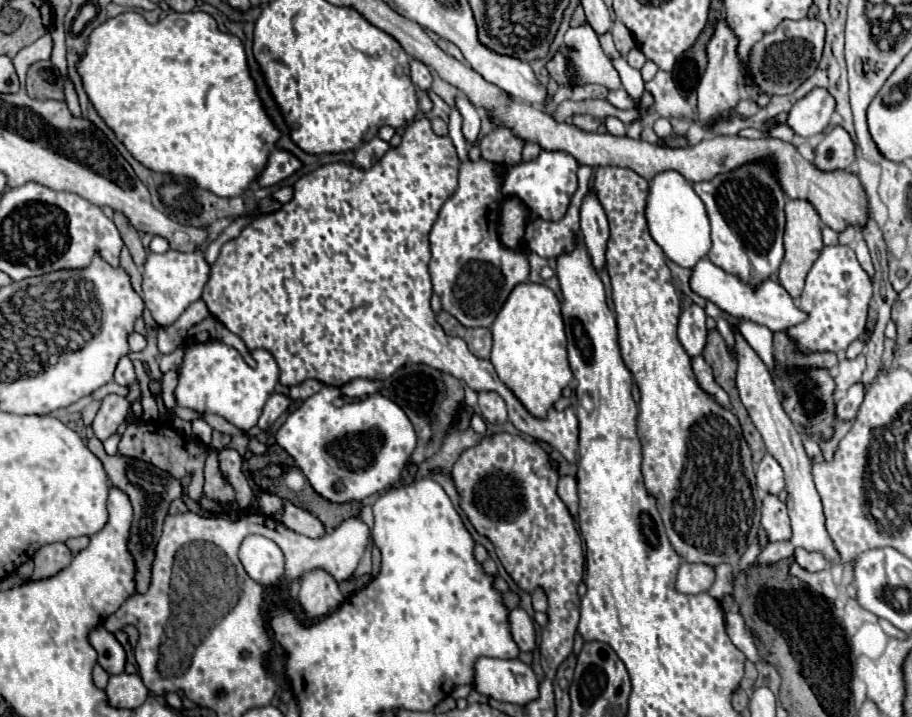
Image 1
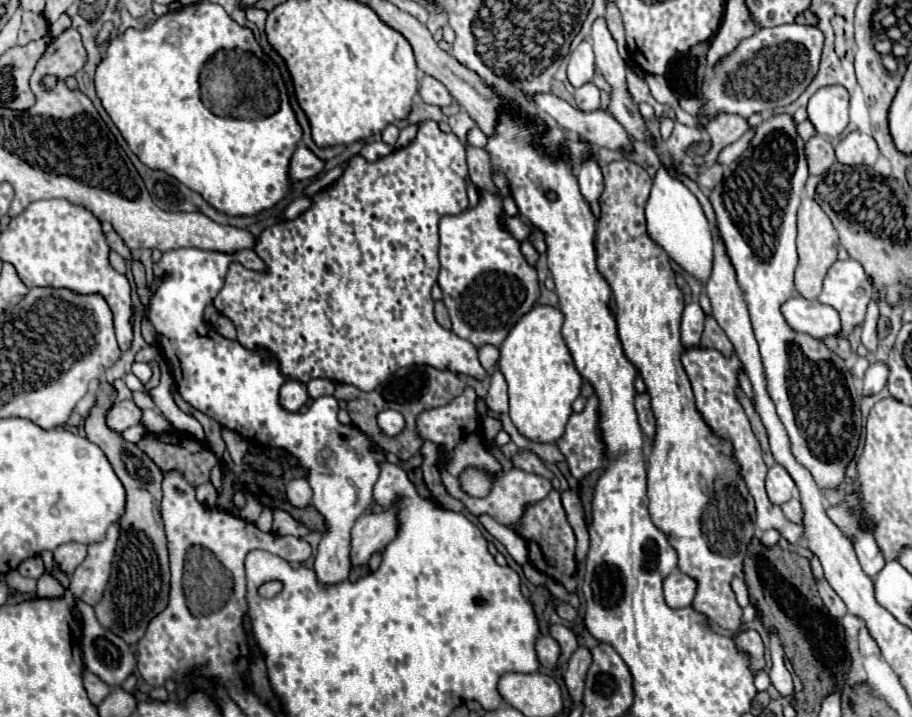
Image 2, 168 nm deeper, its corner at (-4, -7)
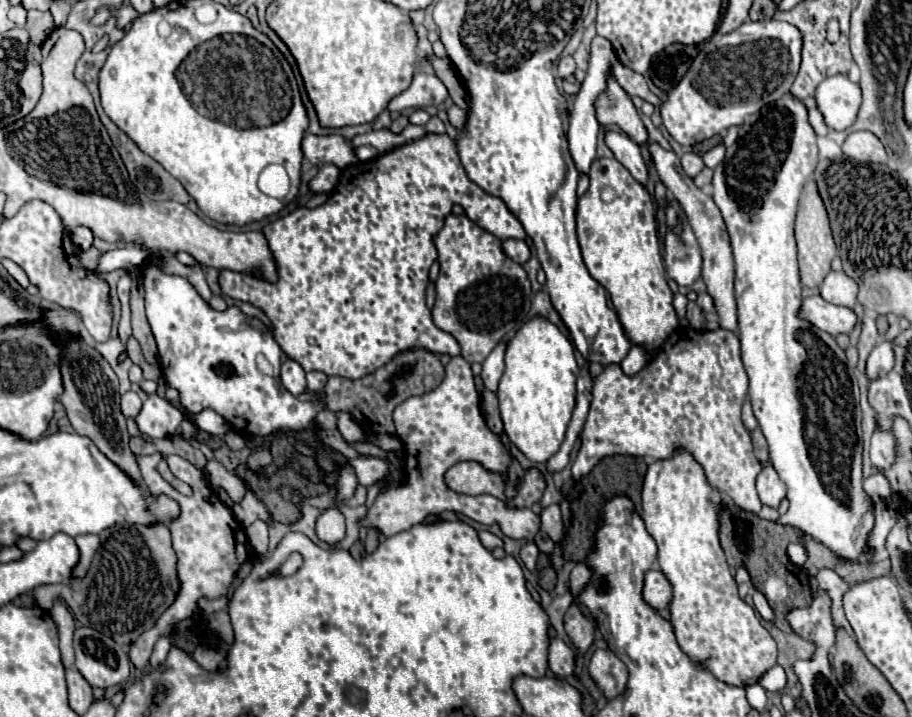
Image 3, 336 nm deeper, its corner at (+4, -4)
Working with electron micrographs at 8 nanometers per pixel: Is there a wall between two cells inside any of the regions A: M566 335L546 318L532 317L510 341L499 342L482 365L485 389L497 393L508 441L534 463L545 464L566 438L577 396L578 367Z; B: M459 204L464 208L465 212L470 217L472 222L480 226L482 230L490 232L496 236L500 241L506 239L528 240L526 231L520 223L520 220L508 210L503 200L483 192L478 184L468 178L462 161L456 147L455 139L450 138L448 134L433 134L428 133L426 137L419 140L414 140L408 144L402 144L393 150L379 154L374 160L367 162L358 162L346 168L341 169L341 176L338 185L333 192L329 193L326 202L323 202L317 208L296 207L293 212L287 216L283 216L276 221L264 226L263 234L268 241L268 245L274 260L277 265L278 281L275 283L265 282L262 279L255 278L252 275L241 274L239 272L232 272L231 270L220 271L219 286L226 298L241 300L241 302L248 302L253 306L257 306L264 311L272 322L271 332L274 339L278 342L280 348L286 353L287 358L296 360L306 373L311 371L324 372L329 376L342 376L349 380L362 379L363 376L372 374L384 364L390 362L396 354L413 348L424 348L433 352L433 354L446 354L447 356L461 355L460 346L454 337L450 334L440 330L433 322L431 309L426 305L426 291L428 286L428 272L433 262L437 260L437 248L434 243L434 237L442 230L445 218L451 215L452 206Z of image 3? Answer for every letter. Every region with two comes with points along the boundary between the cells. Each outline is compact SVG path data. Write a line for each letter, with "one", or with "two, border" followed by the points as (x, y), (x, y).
A: two, border (507, 343), (504, 353), (503, 373), (498, 382), (497, 392)
B: one

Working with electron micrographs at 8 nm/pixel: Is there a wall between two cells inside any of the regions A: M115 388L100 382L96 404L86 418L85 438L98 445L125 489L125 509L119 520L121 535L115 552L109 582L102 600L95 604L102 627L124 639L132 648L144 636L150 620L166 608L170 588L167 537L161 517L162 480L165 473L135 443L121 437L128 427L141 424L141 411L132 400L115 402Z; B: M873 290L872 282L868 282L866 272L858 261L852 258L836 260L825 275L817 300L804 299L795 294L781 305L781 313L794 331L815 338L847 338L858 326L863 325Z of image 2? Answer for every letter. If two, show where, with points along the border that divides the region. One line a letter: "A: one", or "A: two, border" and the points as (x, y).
A: two, border (114, 401), (105, 411), (105, 423), (112, 430), (121, 433)
B: two, border (817, 300), (829, 305), (837, 313), (840, 324), (837, 335)

